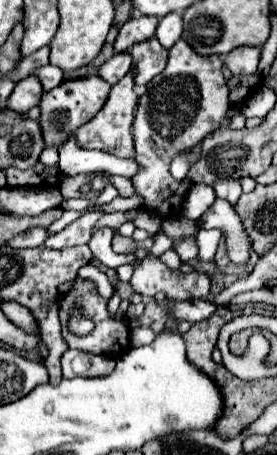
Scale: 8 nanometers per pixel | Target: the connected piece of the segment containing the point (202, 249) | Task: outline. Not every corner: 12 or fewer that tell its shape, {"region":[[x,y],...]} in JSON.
{"region":[[199,230],[197,246],[199,246],[199,262],[211,262],[221,232]]}

